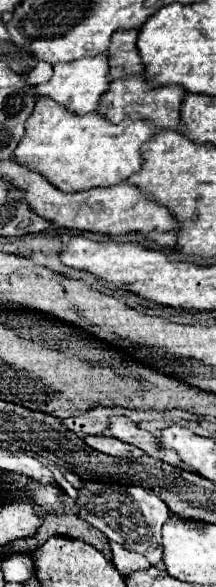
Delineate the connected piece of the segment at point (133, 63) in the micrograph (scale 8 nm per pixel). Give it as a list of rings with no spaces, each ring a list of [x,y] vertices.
[[[124,29],[112,35],[112,45],[108,49],[112,81],[124,75],[140,75],[144,71],[144,63],[138,53],[136,41],[138,41],[138,29]]]

